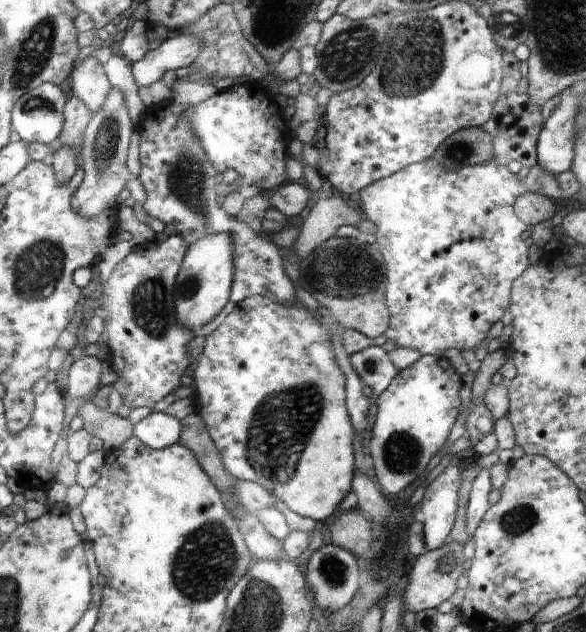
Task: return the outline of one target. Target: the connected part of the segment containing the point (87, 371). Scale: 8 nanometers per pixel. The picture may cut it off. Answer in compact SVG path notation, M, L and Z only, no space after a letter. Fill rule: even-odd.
M85 356L77 361L69 371L68 399L94 398L101 386L101 375L106 364L97 356Z

